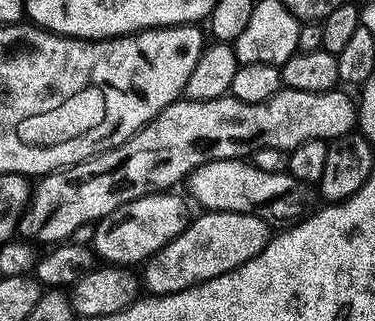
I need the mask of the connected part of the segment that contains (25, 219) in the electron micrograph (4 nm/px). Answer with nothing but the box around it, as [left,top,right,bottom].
[17,89,358,245]

